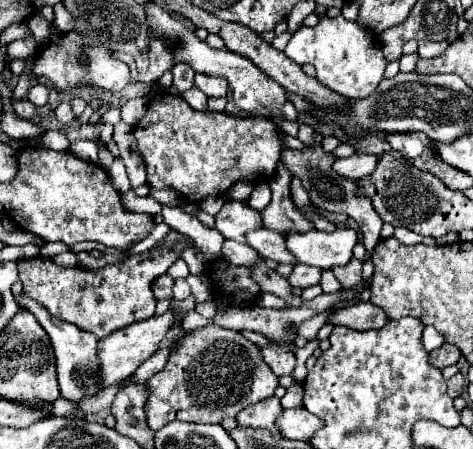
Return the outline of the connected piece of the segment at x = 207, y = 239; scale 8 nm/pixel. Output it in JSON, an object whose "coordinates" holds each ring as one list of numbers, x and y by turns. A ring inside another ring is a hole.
{"coordinates":[[163,207,161,215,169,227,191,237,195,241,195,247,207,257,207,261,217,261,221,257,225,237,215,227,203,225,199,219,183,213,179,207]]}

